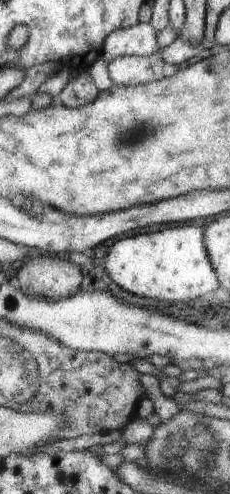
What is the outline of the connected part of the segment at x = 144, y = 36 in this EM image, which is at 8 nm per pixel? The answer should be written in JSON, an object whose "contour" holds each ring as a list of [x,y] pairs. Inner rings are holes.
{"contour":[[[137,23],[126,29],[114,30],[105,37],[99,60],[108,65],[117,57],[131,55],[144,57],[155,54],[160,50],[157,32],[158,27],[150,23]]]}

